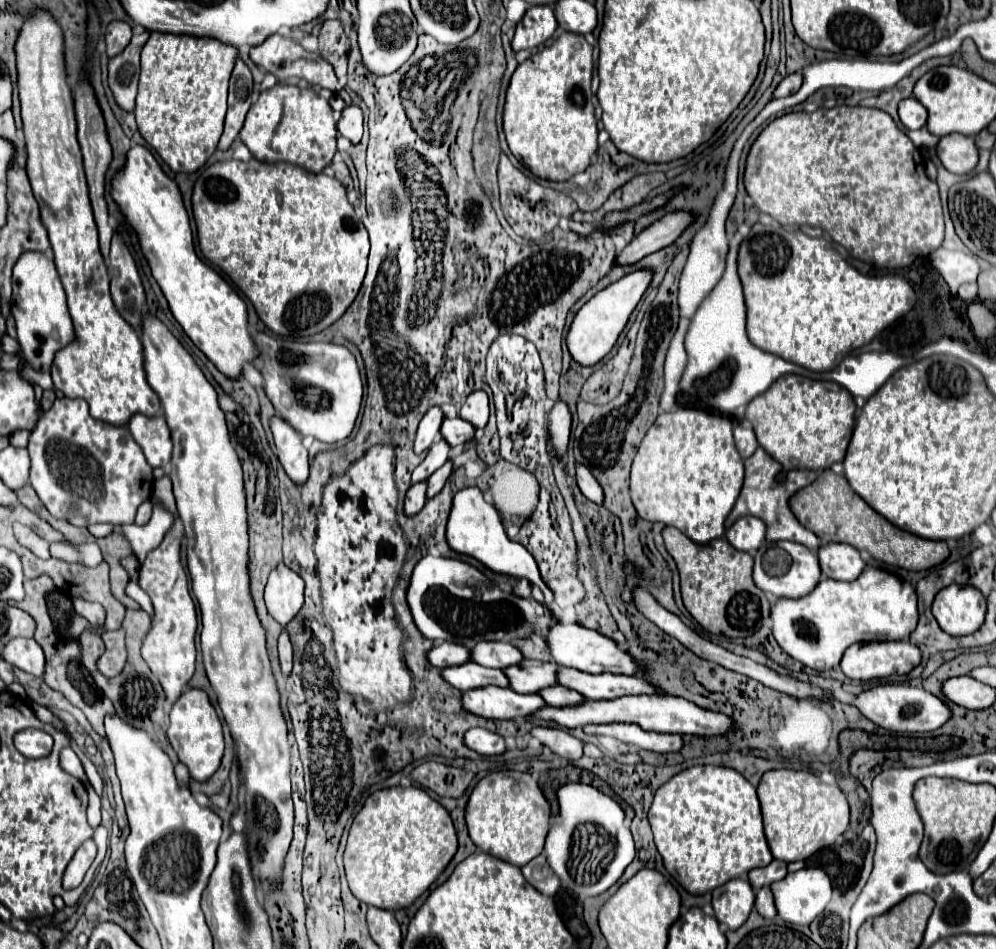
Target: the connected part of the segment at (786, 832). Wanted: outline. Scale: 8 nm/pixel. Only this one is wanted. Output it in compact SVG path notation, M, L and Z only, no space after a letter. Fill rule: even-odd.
M778 769L762 775L758 799L764 817L764 833L774 859L804 861L818 849L828 847L848 829L850 809L844 793L836 785L822 783L814 773Z

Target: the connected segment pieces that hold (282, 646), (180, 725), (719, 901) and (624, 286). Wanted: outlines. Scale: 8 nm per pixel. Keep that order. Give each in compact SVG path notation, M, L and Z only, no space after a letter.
M282 629L282 635L278 639L278 653L280 653L280 665L282 665L282 673L288 675L292 669L292 643L288 637L288 631Z
M188 689L178 697L178 701L172 705L170 711L170 727L168 727L168 739L174 747L180 763L184 763L190 771L190 777L194 781L208 781L220 767L222 753L224 753L224 737L222 737L222 725L214 711L214 707L208 701L208 695L200 689Z
M738 877L712 891L712 907L718 923L726 923L728 929L738 929L750 915L754 905L752 885Z
M636 271L630 275L624 275L622 279L618 279L616 283L612 283L610 287L602 289L600 293L596 293L574 317L570 333L568 333L568 349L572 353L572 357L580 363L580 365L594 365L598 363L604 355L610 353L610 349L614 347L620 331L624 329L630 313L634 311L634 307L638 305L640 297L644 295L644 291L650 285L650 271Z

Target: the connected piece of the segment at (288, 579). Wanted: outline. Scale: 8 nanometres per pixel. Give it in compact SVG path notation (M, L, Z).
M280 563L272 569L268 583L266 583L266 607L268 613L284 627L290 619L296 617L304 603L304 581L302 577Z

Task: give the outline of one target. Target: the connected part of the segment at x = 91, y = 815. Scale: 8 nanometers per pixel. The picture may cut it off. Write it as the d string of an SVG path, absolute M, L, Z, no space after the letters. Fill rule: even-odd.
M88 785L88 807L87 807L87 819L90 825L100 825L100 797L95 792L93 787Z

